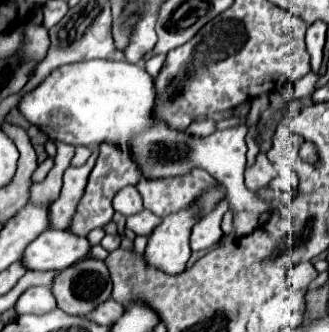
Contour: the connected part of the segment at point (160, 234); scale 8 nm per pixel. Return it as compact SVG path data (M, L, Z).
M214 187L214 191L210 191L210 195L202 195L202 199L198 199L198 203L194 203L194 209L186 209L174 215L168 215L148 237L148 245L144 251L144 259L150 267L166 273L166 275L180 275L182 271L186 271L186 263L190 259L190 245L188 245L188 237L190 237L190 227L206 213L214 209L214 203L218 203L218 199L222 199L224 191L222 187Z

